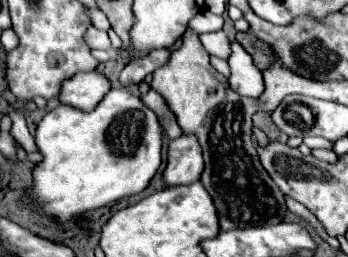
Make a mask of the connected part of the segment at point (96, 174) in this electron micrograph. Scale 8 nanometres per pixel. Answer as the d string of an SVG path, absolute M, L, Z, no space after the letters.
M112 89L90 113L82 113L70 105L58 105L38 123L36 145L44 155L44 161L34 169L34 185L28 189L24 199L28 199L30 205L42 205L44 215L66 223L90 209L98 209L122 197L136 195L148 187L162 163L162 137L164 129L156 113L126 89Z

